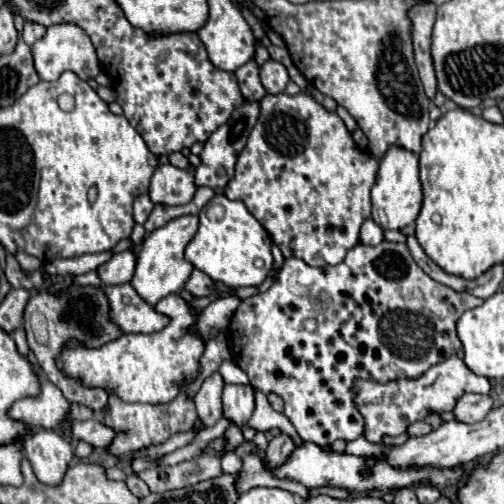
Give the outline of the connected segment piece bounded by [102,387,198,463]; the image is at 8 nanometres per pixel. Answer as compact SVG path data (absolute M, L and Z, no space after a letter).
M182 387L182 393L166 403L166 405L146 405L146 403L124 403L118 397L110 397L108 405L102 413L102 423L106 427L110 427L116 435L112 439L112 443L106 447L106 451L110 455L114 455L120 461L132 463L134 461L134 453L142 451L150 445L158 445L164 443L168 437L172 437L174 433L182 433L182 431L190 431L196 423L196 409L194 403L186 397L186 389Z

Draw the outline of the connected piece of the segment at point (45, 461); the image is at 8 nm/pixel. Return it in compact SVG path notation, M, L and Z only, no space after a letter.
M34 429L34 435L24 441L24 455L28 457L36 477L44 485L60 485L74 453L70 443L52 429Z

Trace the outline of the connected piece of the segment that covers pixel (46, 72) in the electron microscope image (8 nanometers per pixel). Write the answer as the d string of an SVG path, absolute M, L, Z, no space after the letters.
M64 23L48 27L46 35L40 41L36 41L36 45L32 45L32 55L34 55L34 69L42 81L56 81L64 71L72 71L80 79L88 81L102 71L90 37L78 25Z

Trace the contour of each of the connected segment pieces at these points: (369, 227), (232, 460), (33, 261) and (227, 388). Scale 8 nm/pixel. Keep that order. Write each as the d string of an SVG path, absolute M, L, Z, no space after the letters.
M366 219L360 227L360 241L366 245L378 245L382 239L384 239L382 229L372 219Z
M228 453L228 457L222 457L224 473L238 473L240 469L242 469L242 459L236 453Z
M19 251L16 253L15 257L19 262L21 268L28 273L39 270L42 266L42 261L34 256L28 255L27 253Z
M224 385L222 393L222 409L224 417L232 421L238 429L242 429L254 413L254 393L252 387L242 385Z

